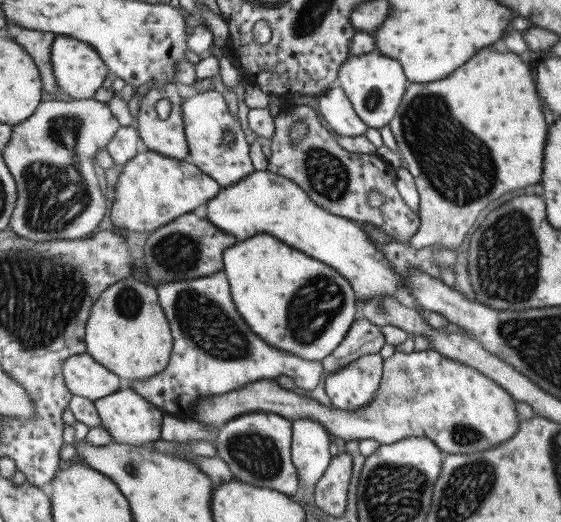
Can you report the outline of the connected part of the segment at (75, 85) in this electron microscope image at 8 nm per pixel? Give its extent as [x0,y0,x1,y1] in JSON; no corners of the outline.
[52,34,112,100]

